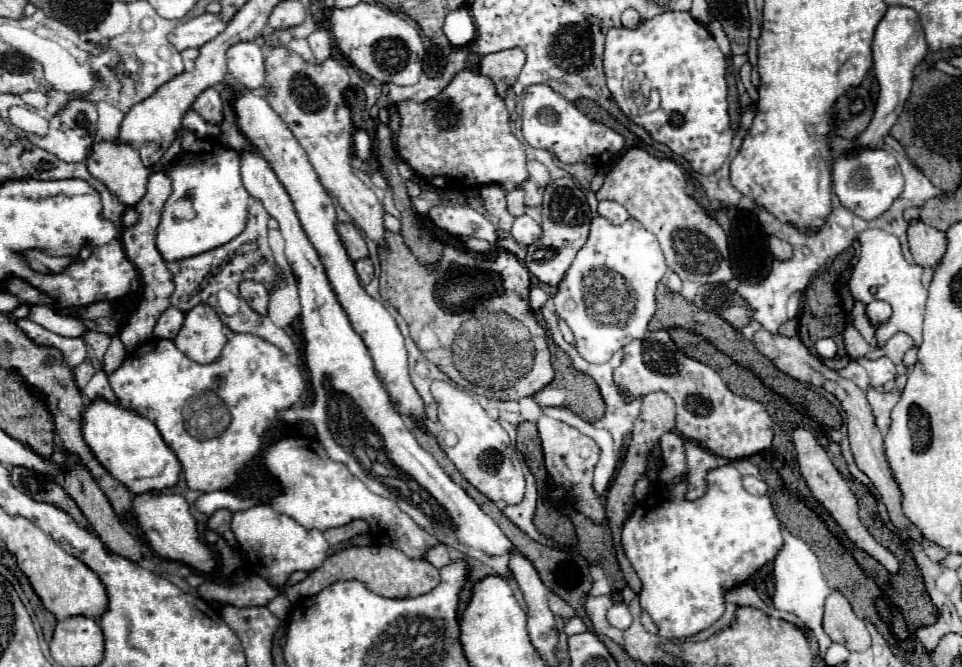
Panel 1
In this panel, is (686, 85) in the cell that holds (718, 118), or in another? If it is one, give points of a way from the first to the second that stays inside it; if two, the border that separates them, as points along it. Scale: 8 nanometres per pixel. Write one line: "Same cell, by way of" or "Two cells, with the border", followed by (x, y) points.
Same cell, by way of (714, 118)

